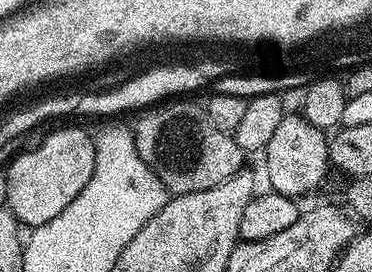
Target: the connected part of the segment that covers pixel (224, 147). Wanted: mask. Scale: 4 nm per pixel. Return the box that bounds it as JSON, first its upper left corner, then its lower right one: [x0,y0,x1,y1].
[134,100,246,195]

